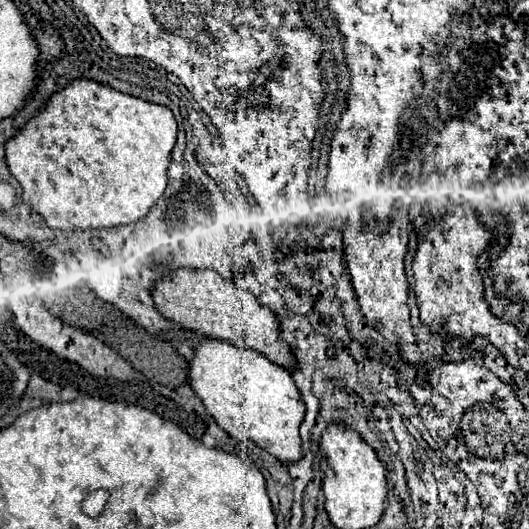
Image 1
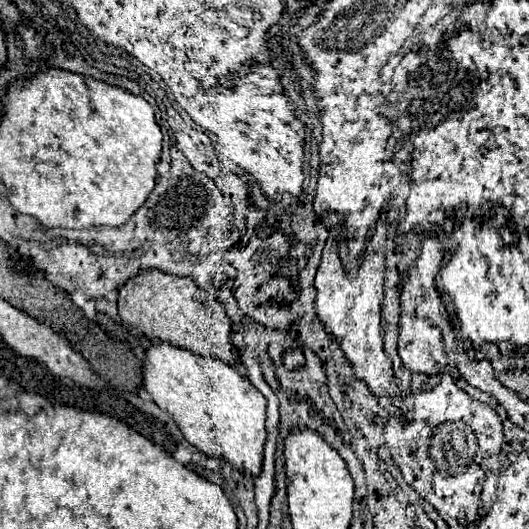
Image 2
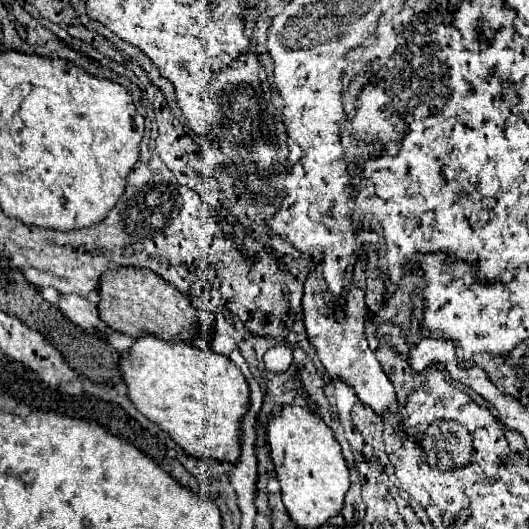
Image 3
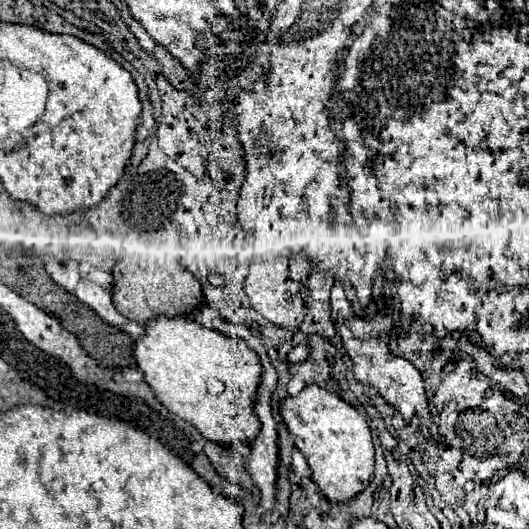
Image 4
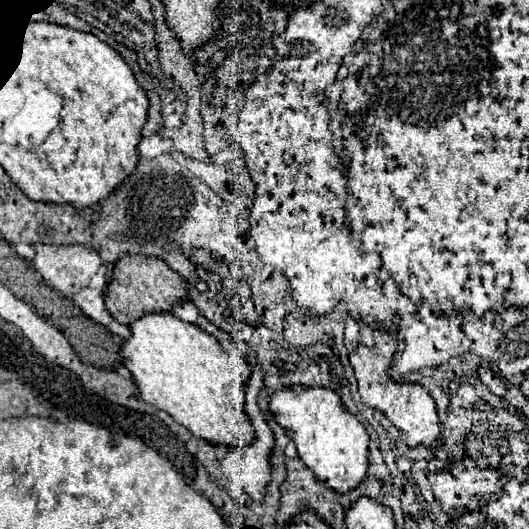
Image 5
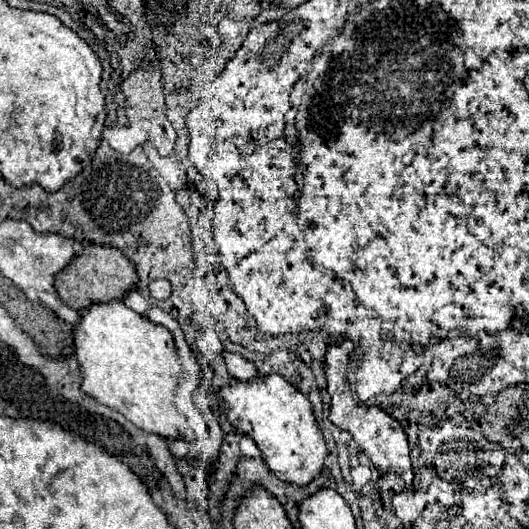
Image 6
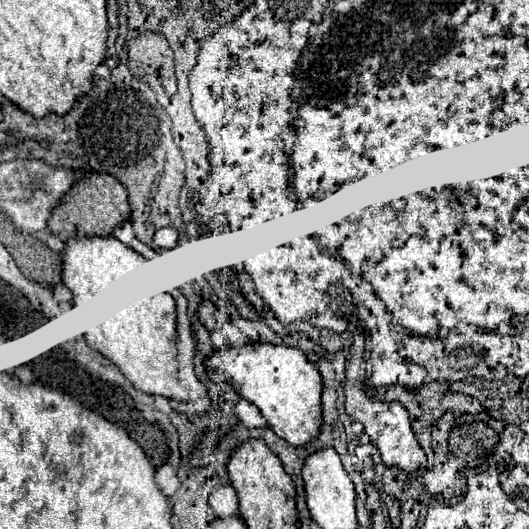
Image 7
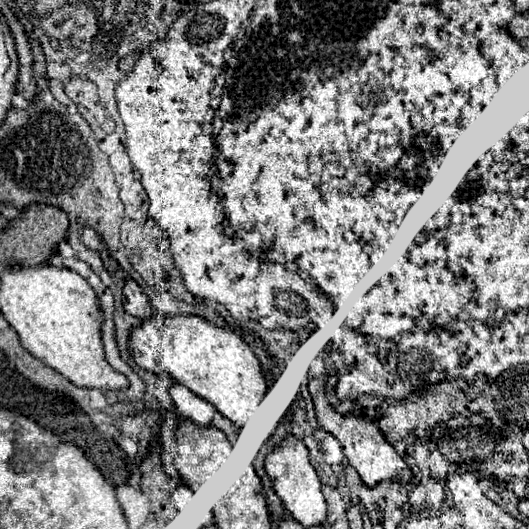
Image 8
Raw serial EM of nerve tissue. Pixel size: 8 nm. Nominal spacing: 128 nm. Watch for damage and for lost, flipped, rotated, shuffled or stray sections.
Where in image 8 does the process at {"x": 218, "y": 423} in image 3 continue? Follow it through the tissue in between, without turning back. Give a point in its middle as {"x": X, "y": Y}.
{"x": 59, "y": 318}

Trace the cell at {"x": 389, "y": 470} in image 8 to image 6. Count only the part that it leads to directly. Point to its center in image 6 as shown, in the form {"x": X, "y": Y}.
{"x": 381, "y": 437}

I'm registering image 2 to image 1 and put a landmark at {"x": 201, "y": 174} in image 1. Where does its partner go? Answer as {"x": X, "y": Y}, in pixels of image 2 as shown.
{"x": 201, "y": 181}

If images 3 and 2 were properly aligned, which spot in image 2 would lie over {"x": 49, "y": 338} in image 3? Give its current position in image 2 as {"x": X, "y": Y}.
{"x": 59, "y": 327}

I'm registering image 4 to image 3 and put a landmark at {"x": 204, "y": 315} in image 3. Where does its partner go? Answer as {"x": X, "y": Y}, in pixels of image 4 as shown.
{"x": 232, "y": 311}

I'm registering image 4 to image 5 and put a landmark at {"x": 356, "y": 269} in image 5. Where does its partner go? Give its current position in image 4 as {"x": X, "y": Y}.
{"x": 350, "y": 253}

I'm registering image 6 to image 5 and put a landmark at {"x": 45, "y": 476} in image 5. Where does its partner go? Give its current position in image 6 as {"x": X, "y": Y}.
{"x": 8, "y": 477}

